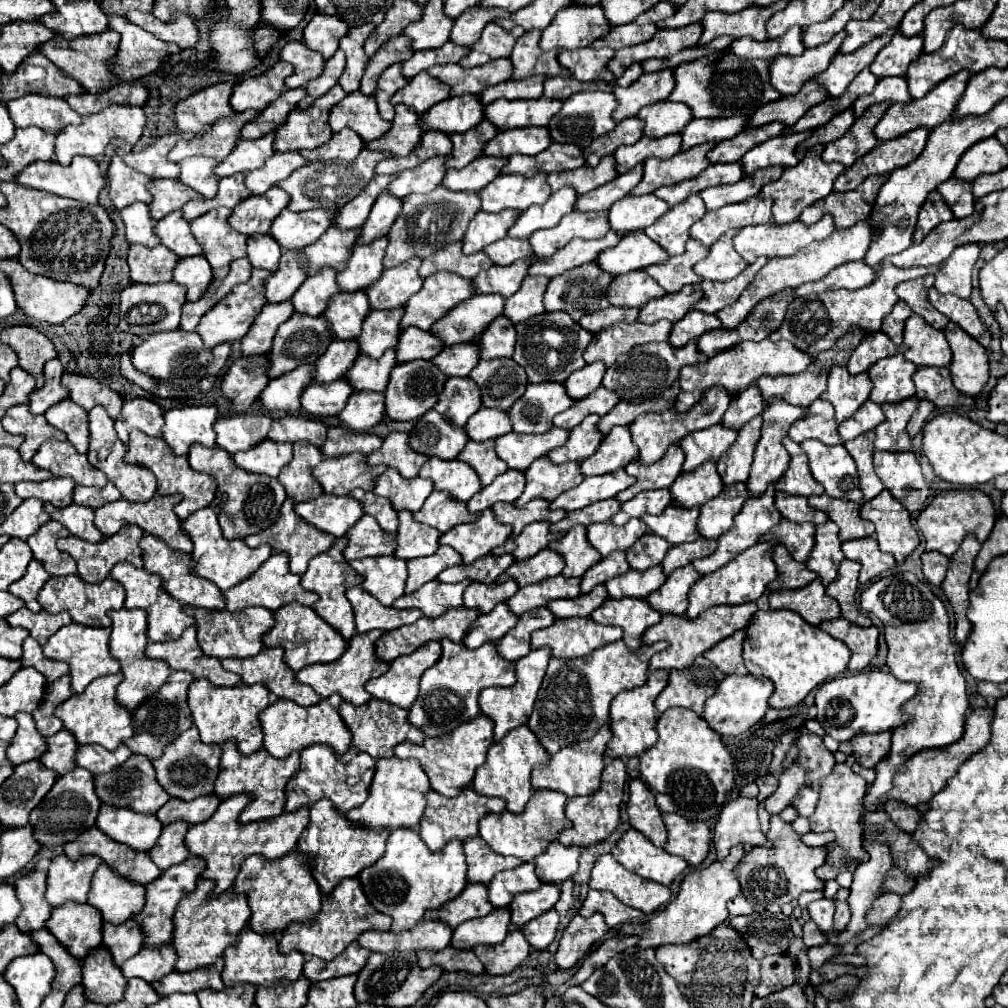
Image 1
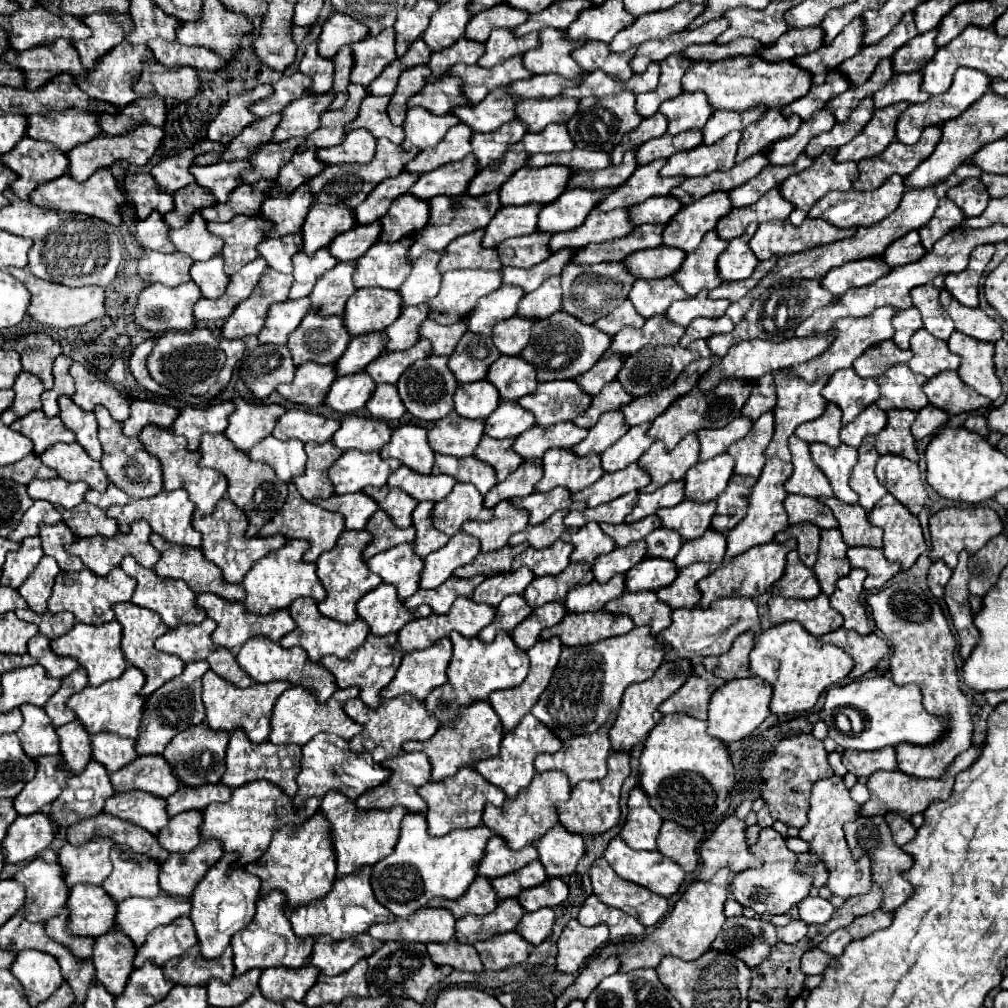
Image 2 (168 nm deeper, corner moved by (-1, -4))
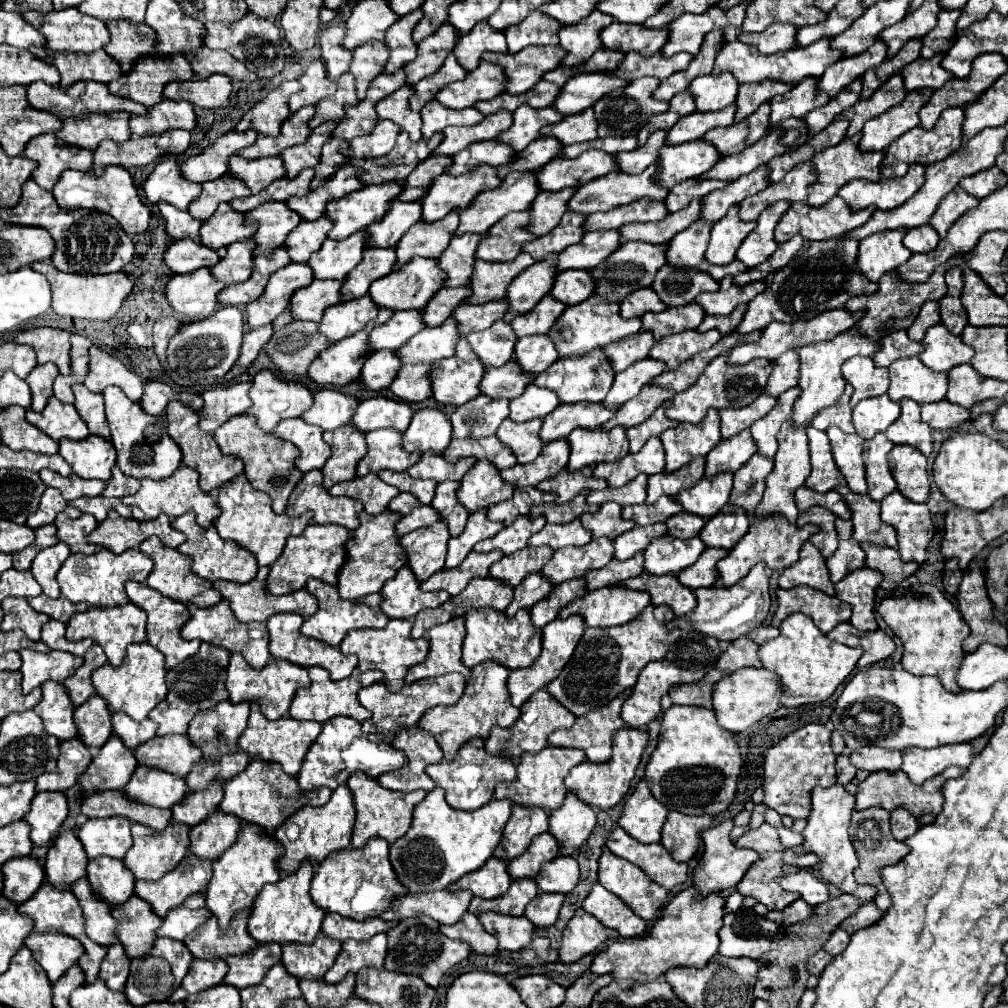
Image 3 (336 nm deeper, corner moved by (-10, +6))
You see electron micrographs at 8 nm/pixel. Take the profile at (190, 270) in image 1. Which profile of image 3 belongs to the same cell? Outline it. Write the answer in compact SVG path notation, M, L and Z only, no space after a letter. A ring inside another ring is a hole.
M242 240L230 244L226 248L226 254L220 258L220 264L214 264L210 268L212 276L216 276L216 280L224 282L226 286L248 280L252 272L252 248L254 240Z

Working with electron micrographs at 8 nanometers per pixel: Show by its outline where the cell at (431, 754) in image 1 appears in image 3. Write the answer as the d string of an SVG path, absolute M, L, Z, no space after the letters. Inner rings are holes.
M496 662L478 664L471 670L471 677L466 682L466 690L454 706L446 706L446 708L434 706L426 712L426 716L422 716L418 728L428 730L436 738L436 742L444 750L444 760L452 760L462 748L462 744L466 744L472 738L486 740L490 736L492 726L510 728L518 720L520 710L512 706L510 694L506 690L508 674L510 672Z

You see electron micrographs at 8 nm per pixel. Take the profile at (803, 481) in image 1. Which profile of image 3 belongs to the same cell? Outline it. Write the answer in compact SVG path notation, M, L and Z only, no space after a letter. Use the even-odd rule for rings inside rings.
M812 426L806 428L810 440L810 456L812 456L812 472L806 478L806 486L816 492L828 492L842 484L842 474L834 464L830 452L830 440L826 432L820 432Z

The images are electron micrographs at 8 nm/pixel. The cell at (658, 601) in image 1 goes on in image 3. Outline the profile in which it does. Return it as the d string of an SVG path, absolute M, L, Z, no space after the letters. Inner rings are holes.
M706 548L700 558L696 560L696 564L684 568L684 572L678 574L680 584L688 586L690 590L696 590L700 586L714 586L718 580L718 572L716 572L716 562L722 560L728 554L728 550L722 548Z

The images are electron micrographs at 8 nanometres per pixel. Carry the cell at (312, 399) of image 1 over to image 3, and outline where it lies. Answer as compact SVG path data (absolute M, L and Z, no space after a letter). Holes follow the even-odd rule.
M388 350L374 352L364 364L358 384L362 388L374 390L374 392L386 390L392 384L392 380L396 378L398 370L400 370L400 360L394 356L394 352L388 352Z

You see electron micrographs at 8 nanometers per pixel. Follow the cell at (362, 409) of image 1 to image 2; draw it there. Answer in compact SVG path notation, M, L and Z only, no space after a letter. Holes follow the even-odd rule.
M379 384L365 408L375 420L399 420L407 412L395 384Z

